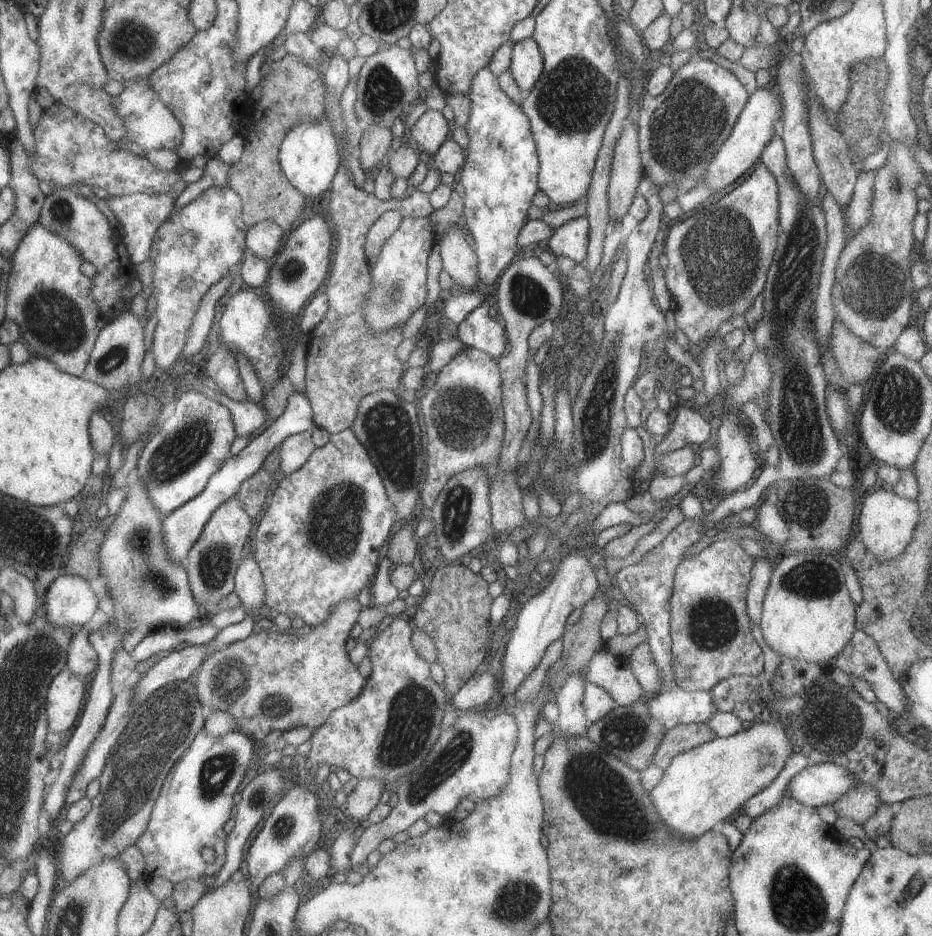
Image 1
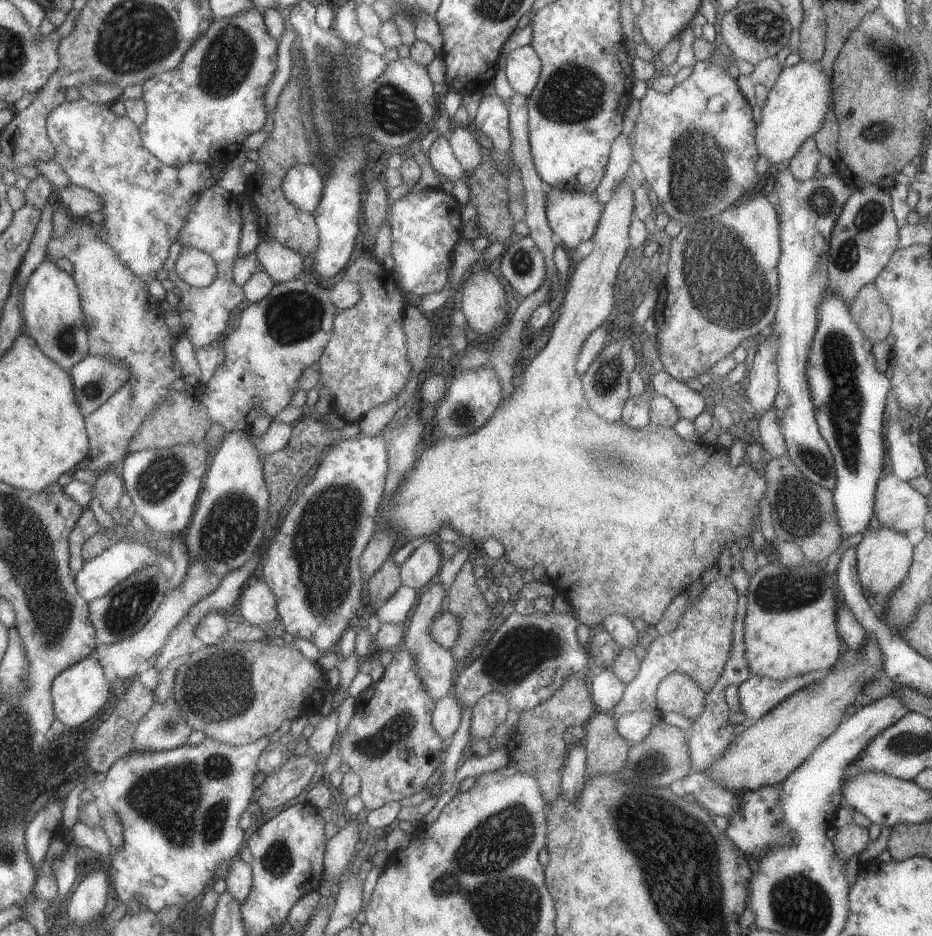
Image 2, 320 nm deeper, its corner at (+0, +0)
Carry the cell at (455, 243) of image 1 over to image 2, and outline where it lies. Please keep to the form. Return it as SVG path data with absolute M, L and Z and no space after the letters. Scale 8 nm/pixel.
M487 268L473 270L463 281L459 292L462 294L459 308L473 332L477 332L479 335L485 334L491 332L495 326L503 324L505 320L509 320L509 318L507 319L508 306L505 301L505 290L499 281L487 271Z

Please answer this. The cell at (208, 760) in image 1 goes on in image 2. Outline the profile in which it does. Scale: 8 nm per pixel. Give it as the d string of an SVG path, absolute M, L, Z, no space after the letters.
M264 736L257 742L248 745L232 745L224 743L211 737L207 737L198 745L183 745L171 750L162 751L133 751L127 756L121 757L111 767L107 773L107 778L103 782L105 790L97 790L93 795L97 798L105 796L109 800L109 804L115 808L115 812L121 816L124 824L124 847L121 847L116 854L111 856L108 864L110 884L113 886L113 892L117 896L118 904L123 903L128 906L127 914L136 915L143 908L147 908L155 913L168 908L171 905L177 905L185 909L189 904L198 901L213 886L214 882L219 878L219 868L223 862L231 862L233 856L239 855L245 847L245 829L241 828L239 818L243 816L243 812L251 806L251 802L255 801L259 792L257 787L257 772L261 771L258 765L259 759L265 752L267 746L271 743L270 736Z

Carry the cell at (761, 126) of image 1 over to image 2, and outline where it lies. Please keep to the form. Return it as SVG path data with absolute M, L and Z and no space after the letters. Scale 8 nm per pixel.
M801 59L795 65L782 67L775 84L768 90L760 124L755 127L754 143L759 155L765 156L770 164L787 162L800 144L817 132L830 104L831 81L820 60Z

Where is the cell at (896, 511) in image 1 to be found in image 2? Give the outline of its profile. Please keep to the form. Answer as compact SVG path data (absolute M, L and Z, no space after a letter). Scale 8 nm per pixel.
M881 527L877 532L863 532L863 540L856 545L858 581L868 599L891 594L905 580L912 561L912 546L904 534Z

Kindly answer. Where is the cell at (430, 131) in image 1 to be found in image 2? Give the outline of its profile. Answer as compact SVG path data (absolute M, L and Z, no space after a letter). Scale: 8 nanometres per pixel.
M439 136L429 147L427 152L430 166L443 180L454 182L459 178L465 178L466 174L453 154L446 137Z

